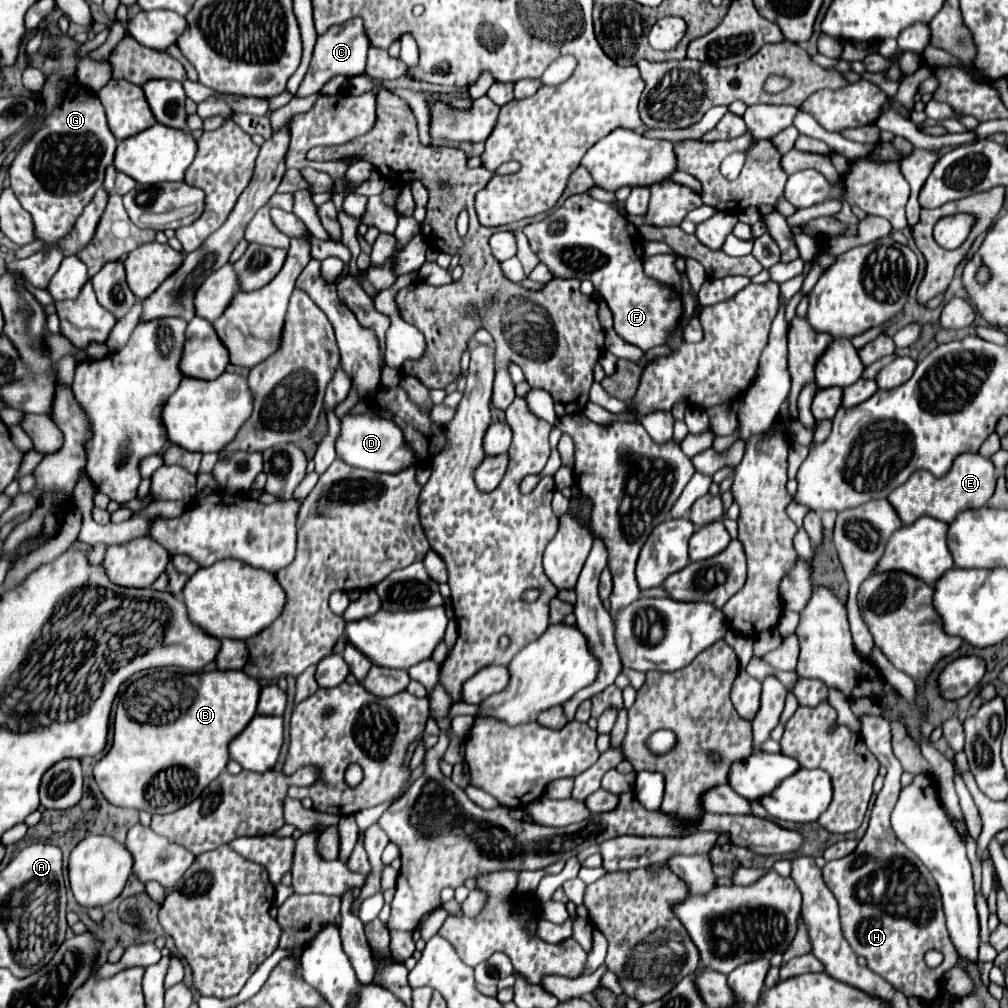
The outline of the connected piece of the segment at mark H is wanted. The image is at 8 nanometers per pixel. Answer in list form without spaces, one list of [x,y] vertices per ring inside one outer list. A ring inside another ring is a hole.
[[[864,714],[858,720],[862,726],[864,742],[888,770],[888,774],[884,778],[884,788],[874,802],[864,838],[858,842],[852,854],[828,862],[822,868],[822,878],[838,900],[840,924],[850,948],[858,956],[866,958],[868,968],[888,980],[894,988],[906,996],[916,996],[932,1004],[940,996],[944,974],[958,964],[958,954],[946,932],[946,918],[936,880],[928,868],[924,868],[924,864],[920,864],[920,860],[896,838],[890,826],[890,814],[902,790],[900,776],[904,772],[892,754],[890,722],[884,716],[872,714]],[[898,904],[916,904],[916,920],[924,922],[918,924],[906,916],[898,916]],[[928,950],[940,950],[944,954],[944,962],[938,968],[926,966],[924,954]]]

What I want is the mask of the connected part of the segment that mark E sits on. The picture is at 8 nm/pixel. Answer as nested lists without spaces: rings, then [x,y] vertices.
[[[960,454],[952,462],[952,472],[948,476],[932,476],[930,472],[914,472],[900,488],[892,490],[888,502],[896,510],[902,524],[912,524],[920,516],[932,516],[942,522],[952,522],[958,512],[968,508],[982,508],[990,500],[996,486],[994,464],[980,454]]]

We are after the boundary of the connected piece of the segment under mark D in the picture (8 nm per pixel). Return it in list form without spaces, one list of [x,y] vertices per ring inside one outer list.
[[[346,414],[340,420],[340,434],[336,438],[336,454],[340,460],[354,468],[364,468],[372,472],[400,472],[408,466],[414,466],[414,454],[404,442],[402,430],[386,418],[378,418],[376,414]]]

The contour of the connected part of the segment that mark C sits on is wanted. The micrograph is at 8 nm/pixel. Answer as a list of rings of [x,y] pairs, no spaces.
[[[360,18],[348,20],[346,24],[340,24],[336,28],[332,26],[326,34],[318,36],[310,68],[308,68],[296,96],[304,98],[304,96],[318,94],[322,90],[322,86],[334,76],[346,76],[346,78],[362,76],[366,72],[366,56],[368,56],[368,38],[364,36],[364,26],[362,26]]]

